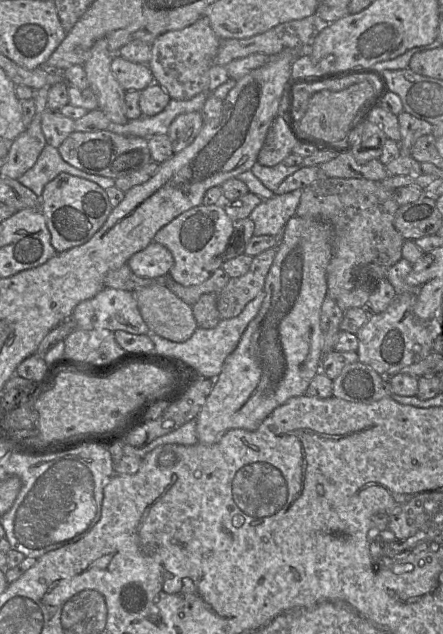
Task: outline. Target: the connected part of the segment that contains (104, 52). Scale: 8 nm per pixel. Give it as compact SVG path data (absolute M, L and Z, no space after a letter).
M106 39L97 40L89 52L89 58L83 64L89 88L98 99L98 108L117 124L126 124L125 93L114 76L110 64L113 56Z

